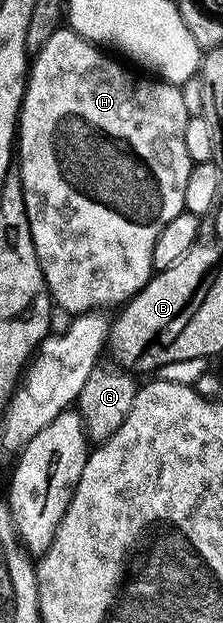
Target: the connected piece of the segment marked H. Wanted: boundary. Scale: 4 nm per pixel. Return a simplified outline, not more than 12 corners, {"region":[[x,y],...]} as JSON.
{"region":[[59,27],[16,170],[50,298],[133,298],[186,210],[182,88]]}

